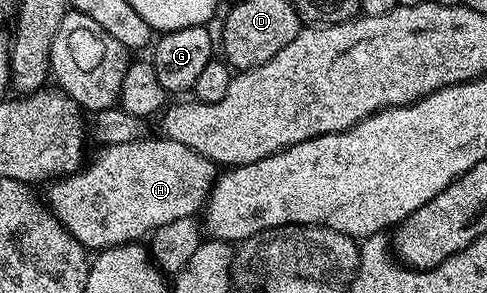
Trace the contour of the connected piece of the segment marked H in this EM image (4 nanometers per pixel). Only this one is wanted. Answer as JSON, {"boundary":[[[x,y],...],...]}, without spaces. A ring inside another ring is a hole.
{"boundary":[[[145,138],[101,147],[93,164],[85,163],[79,170],[47,185],[46,203],[49,210],[85,250],[103,250],[143,241],[156,229],[170,222],[178,222],[178,218],[195,217],[208,203],[208,195],[216,184],[218,165],[190,150],[190,146],[182,146],[182,142],[159,139]]]}

